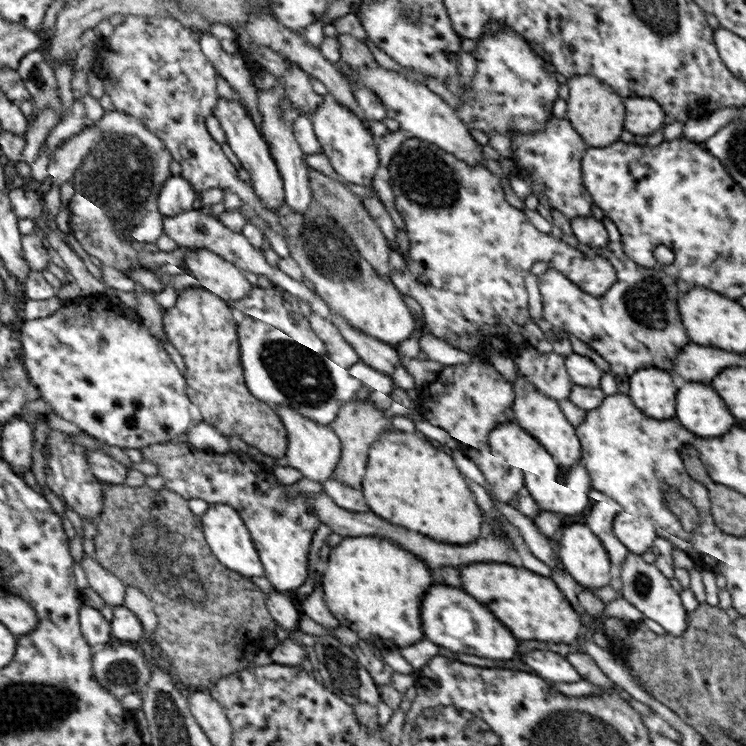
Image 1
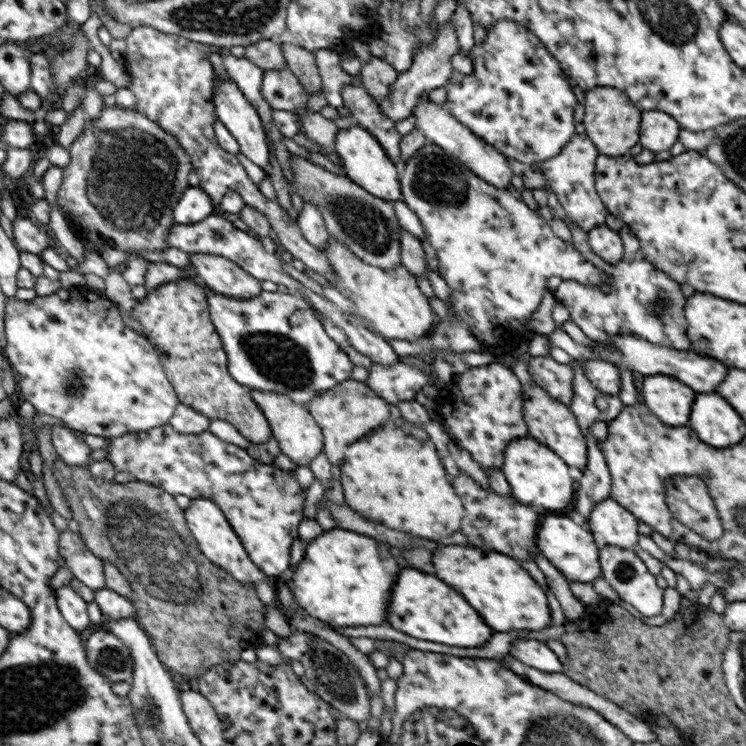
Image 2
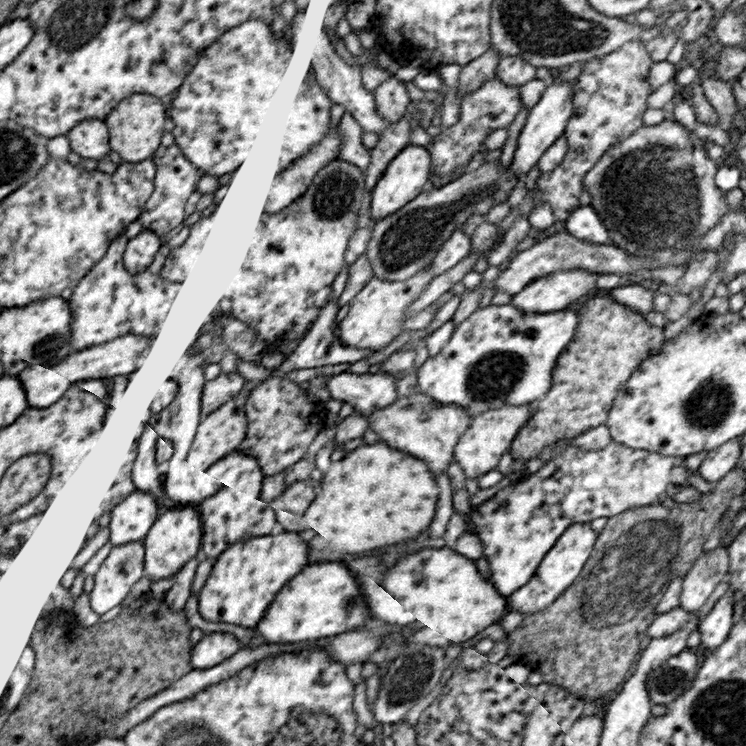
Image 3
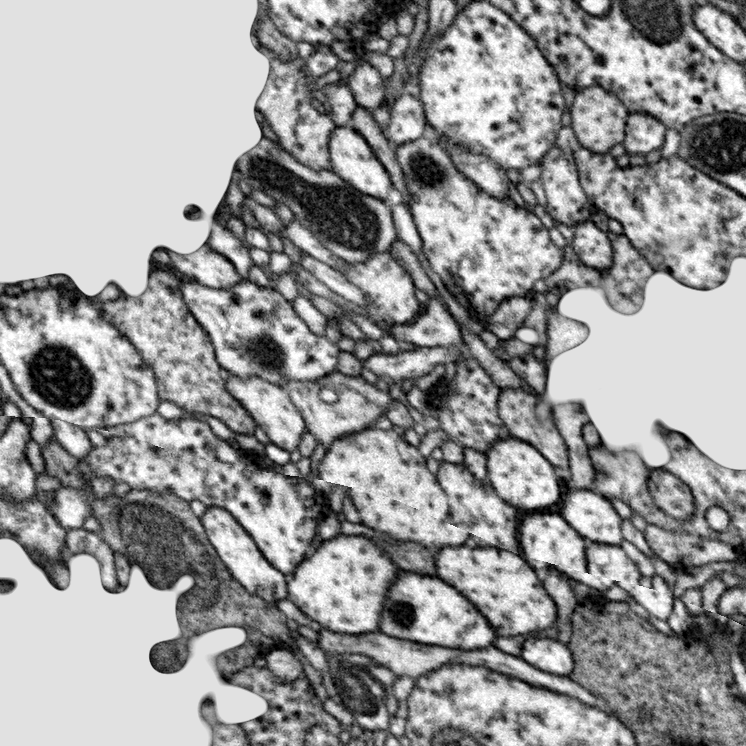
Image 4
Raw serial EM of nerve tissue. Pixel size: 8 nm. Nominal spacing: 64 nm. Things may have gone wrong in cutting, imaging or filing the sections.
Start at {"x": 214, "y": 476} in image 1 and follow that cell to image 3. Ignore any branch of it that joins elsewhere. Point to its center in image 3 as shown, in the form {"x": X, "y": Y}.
{"x": 516, "y": 527}

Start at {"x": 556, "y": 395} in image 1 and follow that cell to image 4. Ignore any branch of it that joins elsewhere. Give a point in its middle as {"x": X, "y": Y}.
{"x": 532, "y": 372}

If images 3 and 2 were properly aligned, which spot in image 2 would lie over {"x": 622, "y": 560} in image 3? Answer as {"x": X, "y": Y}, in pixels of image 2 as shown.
{"x": 160, "y": 539}

